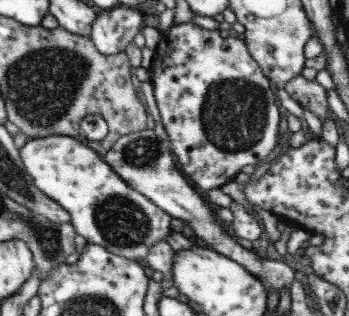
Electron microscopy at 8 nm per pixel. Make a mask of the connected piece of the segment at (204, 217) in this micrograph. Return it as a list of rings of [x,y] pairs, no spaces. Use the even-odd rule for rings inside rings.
[[[149,81],[140,82],[139,91],[147,112],[154,120],[154,127],[120,136],[113,143],[113,146],[110,146],[109,151],[105,153],[103,160],[106,164],[127,186],[149,199],[157,208],[166,212],[170,218],[181,219],[189,228],[188,231],[203,240],[212,251],[233,259],[233,262],[244,266],[249,274],[260,280],[266,292],[276,290],[279,293],[281,288],[289,289],[294,274],[297,274],[291,269],[291,265],[261,258],[250,250],[244,249],[235,241],[234,235],[231,236],[231,234],[223,231],[221,225],[215,221],[217,216],[214,213],[214,206],[211,206],[191,187],[191,184],[187,183],[183,172],[175,169],[171,161],[172,152],[170,151],[169,139],[162,127],[161,120],[159,120],[159,112],[153,98],[152,84]]]

